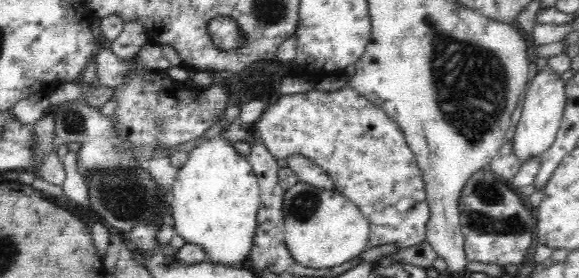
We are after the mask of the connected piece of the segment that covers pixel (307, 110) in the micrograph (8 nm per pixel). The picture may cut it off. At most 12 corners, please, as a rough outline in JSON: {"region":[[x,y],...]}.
{"region":[[349,84],[281,96],[255,128],[323,168],[368,247],[425,242],[398,123]]}

